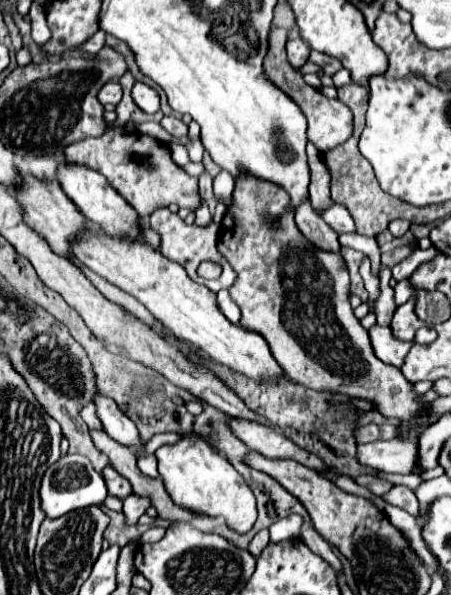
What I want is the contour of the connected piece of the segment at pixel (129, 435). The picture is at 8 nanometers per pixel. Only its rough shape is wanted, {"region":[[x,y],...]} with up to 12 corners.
{"region":[[95,395],[105,433],[143,453],[135,423],[115,401]]}

